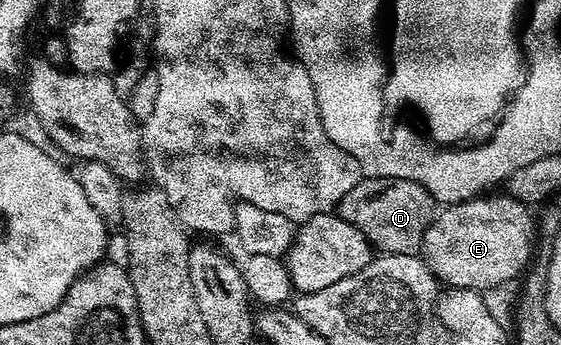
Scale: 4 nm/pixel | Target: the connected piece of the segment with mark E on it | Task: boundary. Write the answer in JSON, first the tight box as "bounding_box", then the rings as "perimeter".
{"bounding_box":[420,193,535,292],"perimeter":[[[506,193],[497,196],[478,196],[470,200],[465,200],[457,204],[446,205],[435,217],[432,223],[429,224],[427,230],[424,232],[423,242],[421,243],[420,257],[424,264],[436,279],[446,287],[471,289],[473,291],[488,292],[493,288],[497,288],[513,279],[516,281],[523,273],[525,268],[528,267],[532,259],[532,250],[535,246],[535,218],[530,214],[532,212],[530,207],[521,200],[515,199],[513,196]]]}

